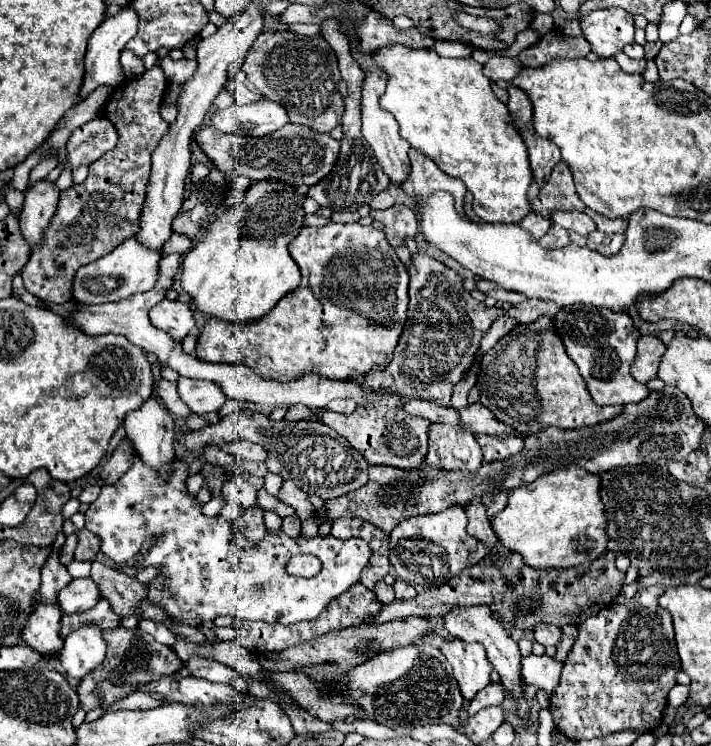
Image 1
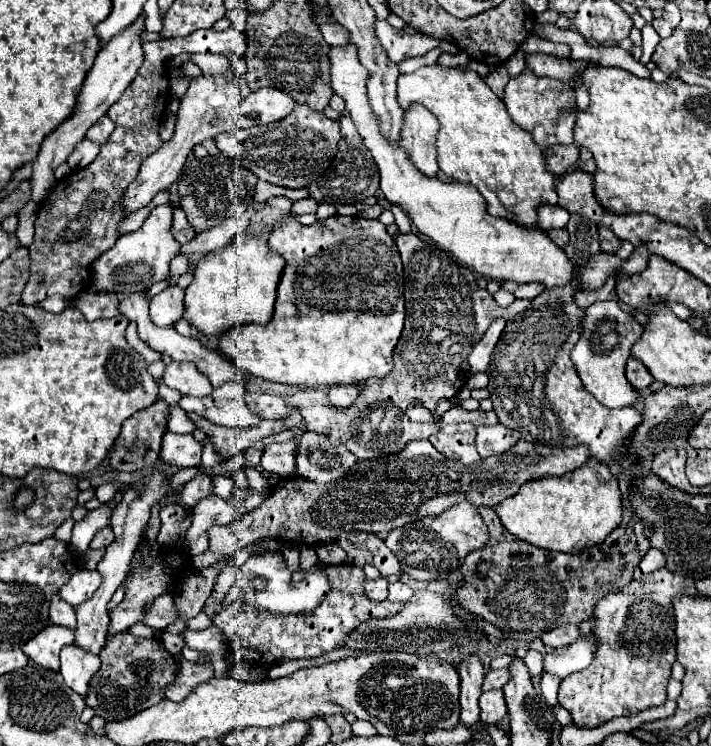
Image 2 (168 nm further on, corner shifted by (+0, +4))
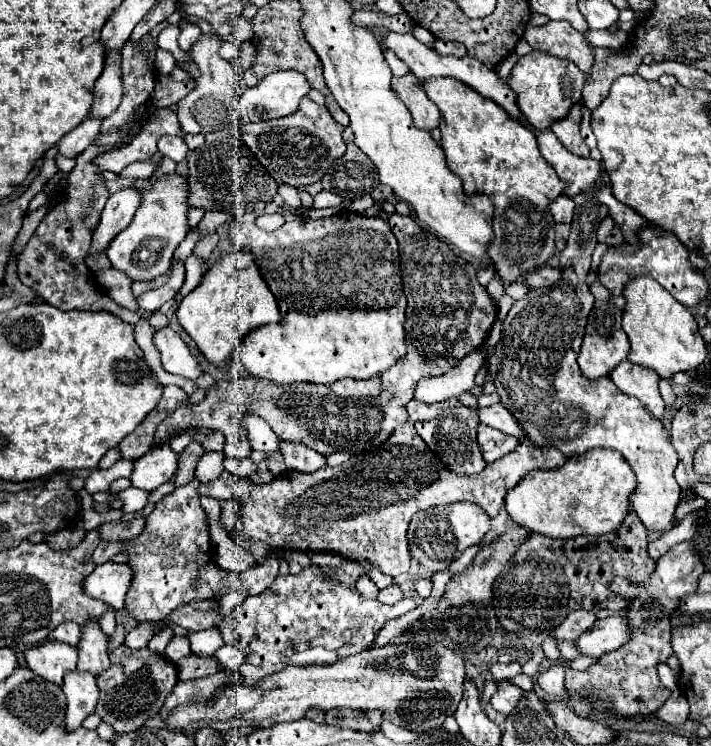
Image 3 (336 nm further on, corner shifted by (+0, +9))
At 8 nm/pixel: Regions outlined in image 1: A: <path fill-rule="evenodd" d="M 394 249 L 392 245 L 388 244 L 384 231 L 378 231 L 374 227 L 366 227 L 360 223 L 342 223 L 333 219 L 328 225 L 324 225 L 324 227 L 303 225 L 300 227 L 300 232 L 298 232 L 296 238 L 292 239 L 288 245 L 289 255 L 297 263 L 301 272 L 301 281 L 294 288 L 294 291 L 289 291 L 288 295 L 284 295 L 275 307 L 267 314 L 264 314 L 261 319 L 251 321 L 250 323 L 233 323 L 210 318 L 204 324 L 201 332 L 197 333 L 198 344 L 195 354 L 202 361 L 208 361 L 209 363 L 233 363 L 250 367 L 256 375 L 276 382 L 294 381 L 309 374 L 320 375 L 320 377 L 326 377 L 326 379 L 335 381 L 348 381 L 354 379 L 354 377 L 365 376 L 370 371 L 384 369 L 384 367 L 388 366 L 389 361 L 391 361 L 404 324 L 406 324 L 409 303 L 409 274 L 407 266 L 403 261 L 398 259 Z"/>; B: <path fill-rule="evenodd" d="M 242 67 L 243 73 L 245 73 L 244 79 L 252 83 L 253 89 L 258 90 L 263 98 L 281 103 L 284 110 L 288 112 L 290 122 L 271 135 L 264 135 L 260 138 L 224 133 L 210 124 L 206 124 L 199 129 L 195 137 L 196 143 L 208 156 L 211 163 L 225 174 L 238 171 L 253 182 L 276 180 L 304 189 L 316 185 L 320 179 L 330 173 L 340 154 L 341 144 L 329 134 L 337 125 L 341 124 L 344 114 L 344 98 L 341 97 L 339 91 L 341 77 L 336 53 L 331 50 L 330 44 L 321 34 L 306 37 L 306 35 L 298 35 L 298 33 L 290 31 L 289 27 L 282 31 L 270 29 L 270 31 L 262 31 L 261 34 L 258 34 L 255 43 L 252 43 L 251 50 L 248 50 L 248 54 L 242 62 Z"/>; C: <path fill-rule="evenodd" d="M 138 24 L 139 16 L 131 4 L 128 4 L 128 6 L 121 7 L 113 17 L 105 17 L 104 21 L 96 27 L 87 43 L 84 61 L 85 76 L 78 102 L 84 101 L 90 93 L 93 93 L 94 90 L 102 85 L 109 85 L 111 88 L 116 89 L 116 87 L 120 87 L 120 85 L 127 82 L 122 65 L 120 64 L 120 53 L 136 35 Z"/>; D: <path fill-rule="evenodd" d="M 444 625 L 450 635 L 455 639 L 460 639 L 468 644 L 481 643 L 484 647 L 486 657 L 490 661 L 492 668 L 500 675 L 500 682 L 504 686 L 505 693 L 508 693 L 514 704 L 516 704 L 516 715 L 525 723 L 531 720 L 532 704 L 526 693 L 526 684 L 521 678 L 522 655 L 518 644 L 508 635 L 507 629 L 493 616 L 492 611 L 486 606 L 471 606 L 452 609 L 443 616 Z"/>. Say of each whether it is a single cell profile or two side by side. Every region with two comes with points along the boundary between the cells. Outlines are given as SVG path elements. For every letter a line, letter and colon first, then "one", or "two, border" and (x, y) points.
A: one
B: two, border (290, 122), (307, 125), (314, 130), (328, 134)
C: one
D: one

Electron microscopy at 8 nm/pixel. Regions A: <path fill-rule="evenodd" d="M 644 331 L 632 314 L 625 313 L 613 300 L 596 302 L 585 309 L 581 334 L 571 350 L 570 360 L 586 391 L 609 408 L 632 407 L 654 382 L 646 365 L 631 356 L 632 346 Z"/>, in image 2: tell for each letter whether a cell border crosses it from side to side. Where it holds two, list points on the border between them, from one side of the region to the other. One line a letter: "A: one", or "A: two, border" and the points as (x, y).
A: two, border (630, 355), (626, 359), (625, 377), (637, 390), (643, 393)

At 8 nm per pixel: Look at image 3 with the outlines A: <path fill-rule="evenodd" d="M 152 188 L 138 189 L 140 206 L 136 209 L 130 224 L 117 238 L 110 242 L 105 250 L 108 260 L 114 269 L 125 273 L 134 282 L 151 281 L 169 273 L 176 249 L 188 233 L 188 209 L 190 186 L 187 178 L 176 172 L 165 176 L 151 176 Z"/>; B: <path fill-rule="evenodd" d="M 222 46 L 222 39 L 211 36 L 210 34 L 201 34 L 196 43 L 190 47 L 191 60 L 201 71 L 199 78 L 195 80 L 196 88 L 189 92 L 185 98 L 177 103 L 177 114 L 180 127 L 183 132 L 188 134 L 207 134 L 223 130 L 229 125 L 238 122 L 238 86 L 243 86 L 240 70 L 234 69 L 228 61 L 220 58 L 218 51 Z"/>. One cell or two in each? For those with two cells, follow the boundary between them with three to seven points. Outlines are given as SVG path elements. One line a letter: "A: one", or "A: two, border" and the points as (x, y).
A: one
B: one

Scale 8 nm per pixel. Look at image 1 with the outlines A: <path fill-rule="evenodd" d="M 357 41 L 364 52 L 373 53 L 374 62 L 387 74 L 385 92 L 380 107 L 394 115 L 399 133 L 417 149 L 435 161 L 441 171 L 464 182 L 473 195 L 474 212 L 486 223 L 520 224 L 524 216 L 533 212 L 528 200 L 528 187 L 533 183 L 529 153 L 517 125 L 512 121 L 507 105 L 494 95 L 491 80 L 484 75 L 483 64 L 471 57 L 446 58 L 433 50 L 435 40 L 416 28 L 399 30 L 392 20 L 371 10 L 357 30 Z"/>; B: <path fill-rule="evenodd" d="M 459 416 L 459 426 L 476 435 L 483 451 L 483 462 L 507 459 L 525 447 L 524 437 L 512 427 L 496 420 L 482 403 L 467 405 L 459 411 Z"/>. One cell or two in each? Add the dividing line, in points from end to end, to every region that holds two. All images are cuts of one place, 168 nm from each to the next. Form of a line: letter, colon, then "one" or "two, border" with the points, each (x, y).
A: two, border (432, 48), (412, 49), (398, 44), (383, 46), (373, 53)
B: two, border (476, 435), (483, 433), (519, 435)

